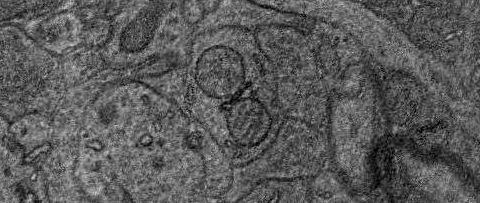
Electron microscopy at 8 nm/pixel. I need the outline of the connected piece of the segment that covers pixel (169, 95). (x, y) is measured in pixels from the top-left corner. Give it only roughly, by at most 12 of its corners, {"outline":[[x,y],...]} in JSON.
{"outline":[[186,67],[136,81],[176,104],[191,121],[185,97]]}

